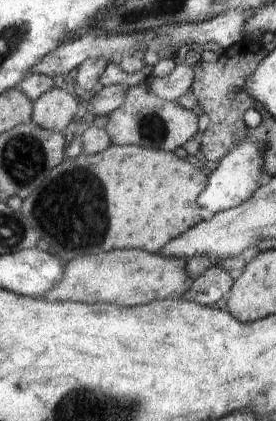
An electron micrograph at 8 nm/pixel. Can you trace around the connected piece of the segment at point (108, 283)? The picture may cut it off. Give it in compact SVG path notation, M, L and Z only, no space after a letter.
M115 249L113 252L78 256L64 266L62 279L57 286L51 287L40 297L48 301L109 303L124 307L148 305L173 296L182 298L193 284L193 278L187 276L185 267L186 260L141 249Z

